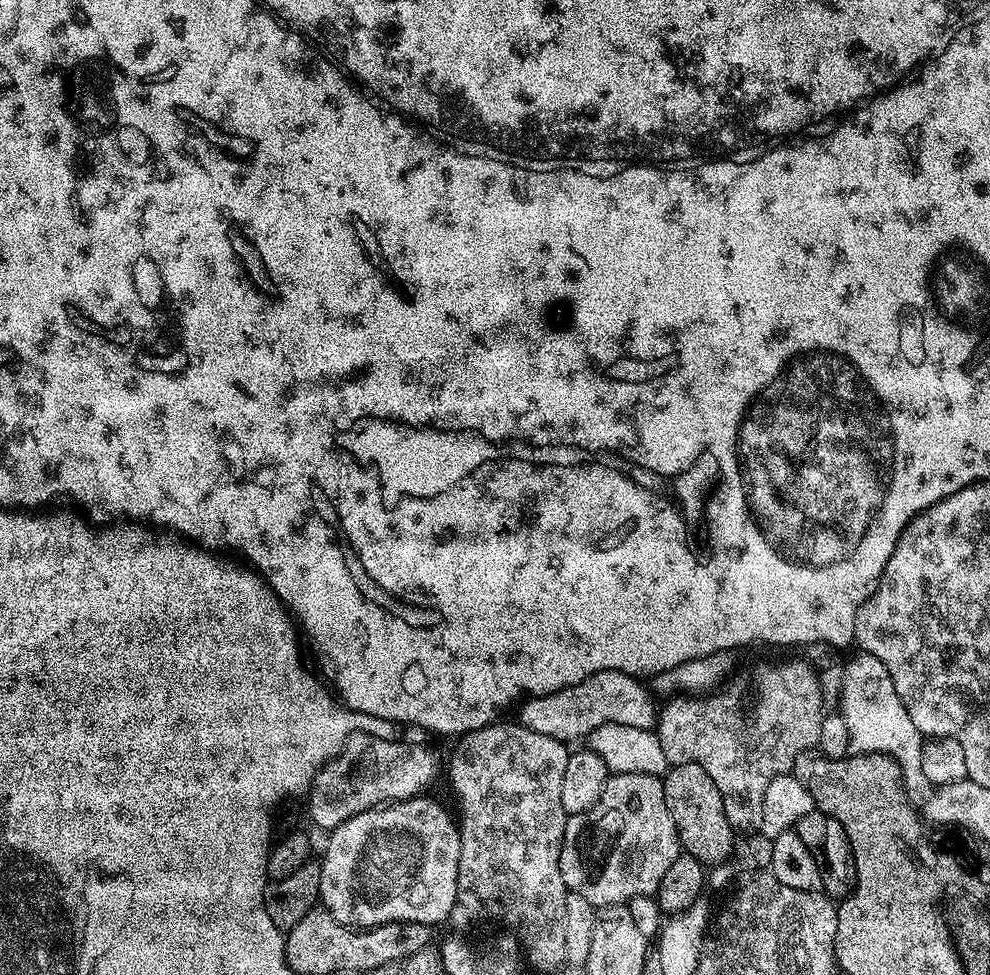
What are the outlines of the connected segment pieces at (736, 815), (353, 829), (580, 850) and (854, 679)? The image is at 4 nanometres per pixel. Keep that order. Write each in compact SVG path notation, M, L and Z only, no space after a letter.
M760 660L713 696L676 694L665 708L663 705L659 709L654 731L658 742L662 742L662 754L666 754L669 765L697 764L710 774L718 794L722 794L722 810L726 810L726 818L737 833L752 834L762 826L766 786L774 778L789 775L798 754L815 749L820 743L826 699L817 669L805 660Z
M421 794L419 796L411 796L408 800L398 800L395 802L389 802L379 808L371 808L370 810L366 810L362 814L354 814L354 818L350 818L346 822L342 822L336 828L331 829L330 835L332 836L328 840L328 849L324 852L324 860L321 859L319 861L320 866L320 900L322 901L323 907L329 914L332 915L339 924L347 924L349 926L355 926L357 929L363 930L365 928L377 928L380 924L393 924L394 922L398 922L401 920L402 922L418 922L419 924L427 924L429 926L437 926L436 924L440 924L444 919L447 918L448 915L452 912L452 907L457 907L458 904L458 872L460 870L460 829L458 827L457 821L454 819L453 813L452 816L447 812L446 809L443 808L442 805L439 804L436 800L427 800L427 795Z
M617 772L609 775L606 786L598 798L598 802L594 802L594 806L590 806L590 810L586 810L582 814L569 816L566 822L566 830L564 831L562 846L560 847L562 882L568 887L569 892L582 894L582 898L586 898L586 902L590 902L597 910L611 904L627 904L630 898L655 896L658 886L662 886L662 877L666 875L666 869L674 862L674 858L680 856L681 851L678 830L674 826L674 818L670 818L670 806L666 806L663 779L659 776L651 776L650 774L622 774L621 772Z
M860 652L852 661L847 661L844 669L844 686L839 695L839 715L846 718L850 726L851 751L884 752L899 764L904 782L907 785L910 802L917 806L927 805L934 793L930 778L922 770L920 750L926 740L921 736L918 726L910 722L910 714L906 714L906 706L902 706L902 698L898 698L898 690L894 690L894 678L890 678L890 670L878 662L869 652Z

